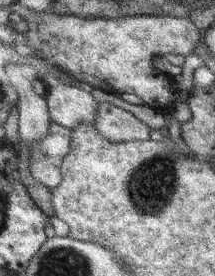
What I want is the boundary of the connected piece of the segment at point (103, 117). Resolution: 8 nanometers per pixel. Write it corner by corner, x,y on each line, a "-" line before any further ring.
108,102
100,105
96,126
99,133
112,142
151,139
152,128
147,123
141,121
137,115

